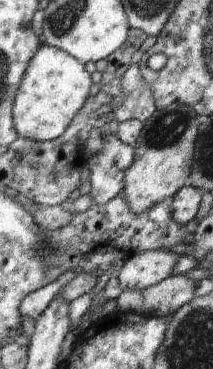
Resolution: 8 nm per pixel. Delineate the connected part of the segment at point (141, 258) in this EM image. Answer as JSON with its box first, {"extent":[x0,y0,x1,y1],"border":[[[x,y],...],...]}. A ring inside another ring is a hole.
{"extent":[117,250,178,290],"border":[[[148,250],[134,254],[117,274],[120,289],[143,290],[164,281],[174,271],[178,257],[169,250]]]}

